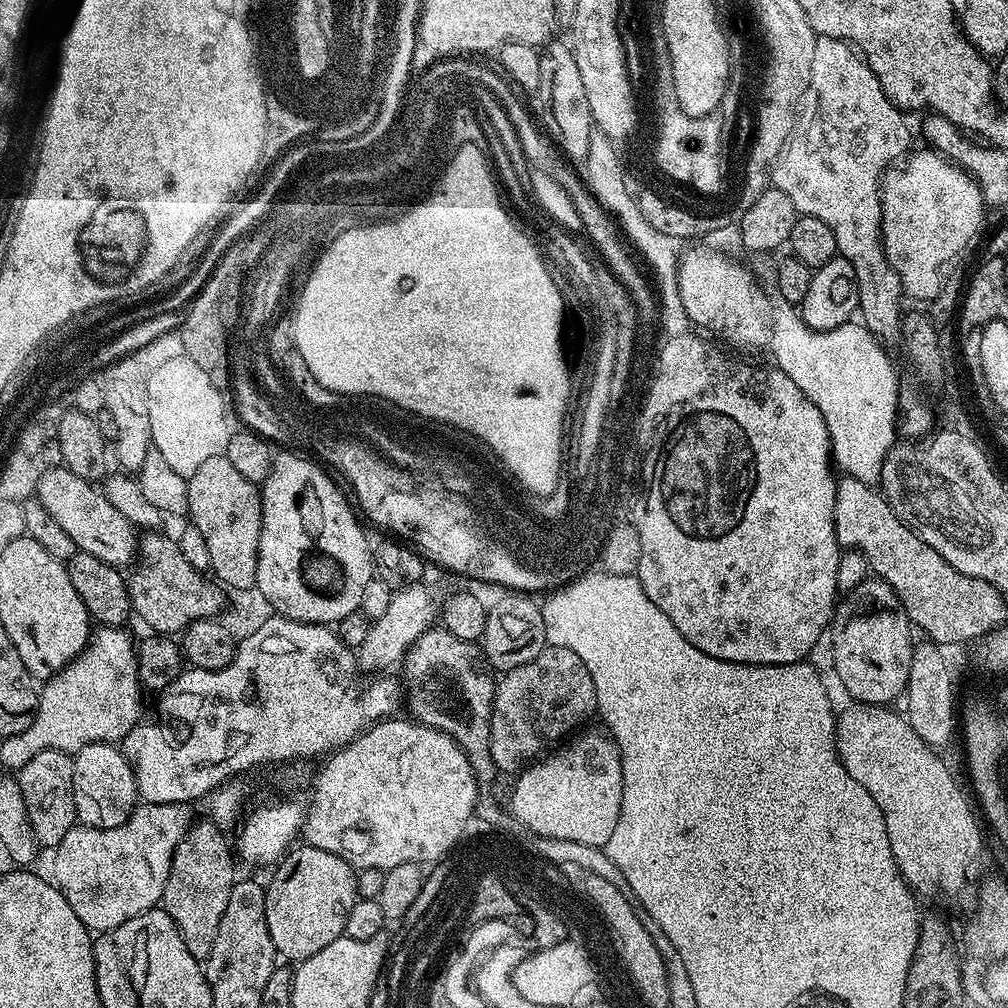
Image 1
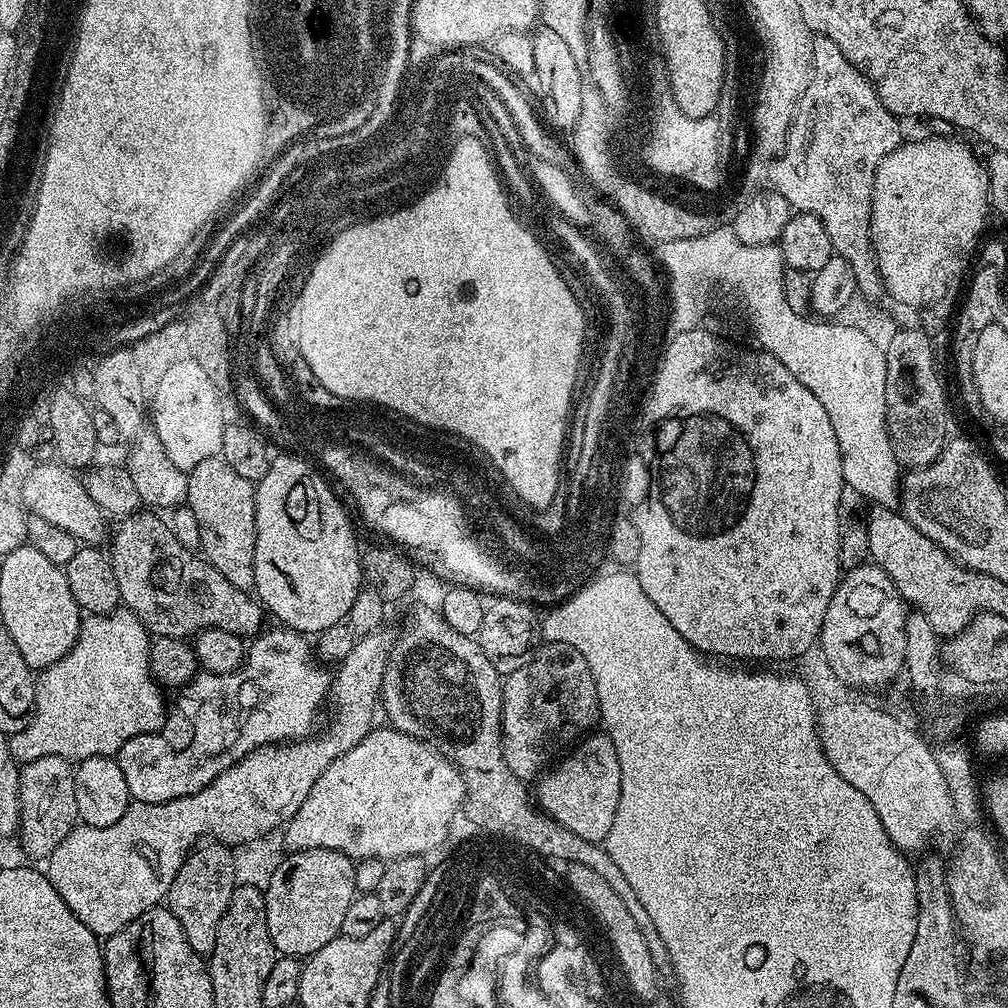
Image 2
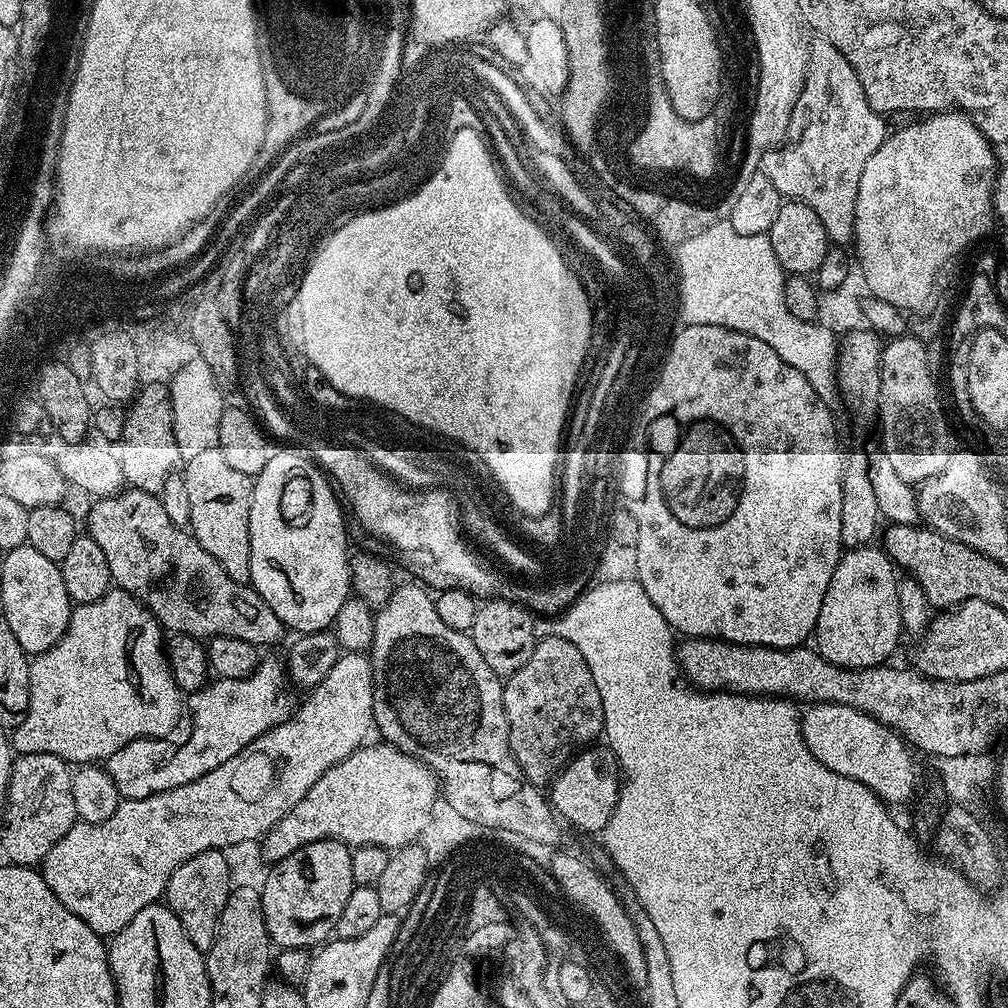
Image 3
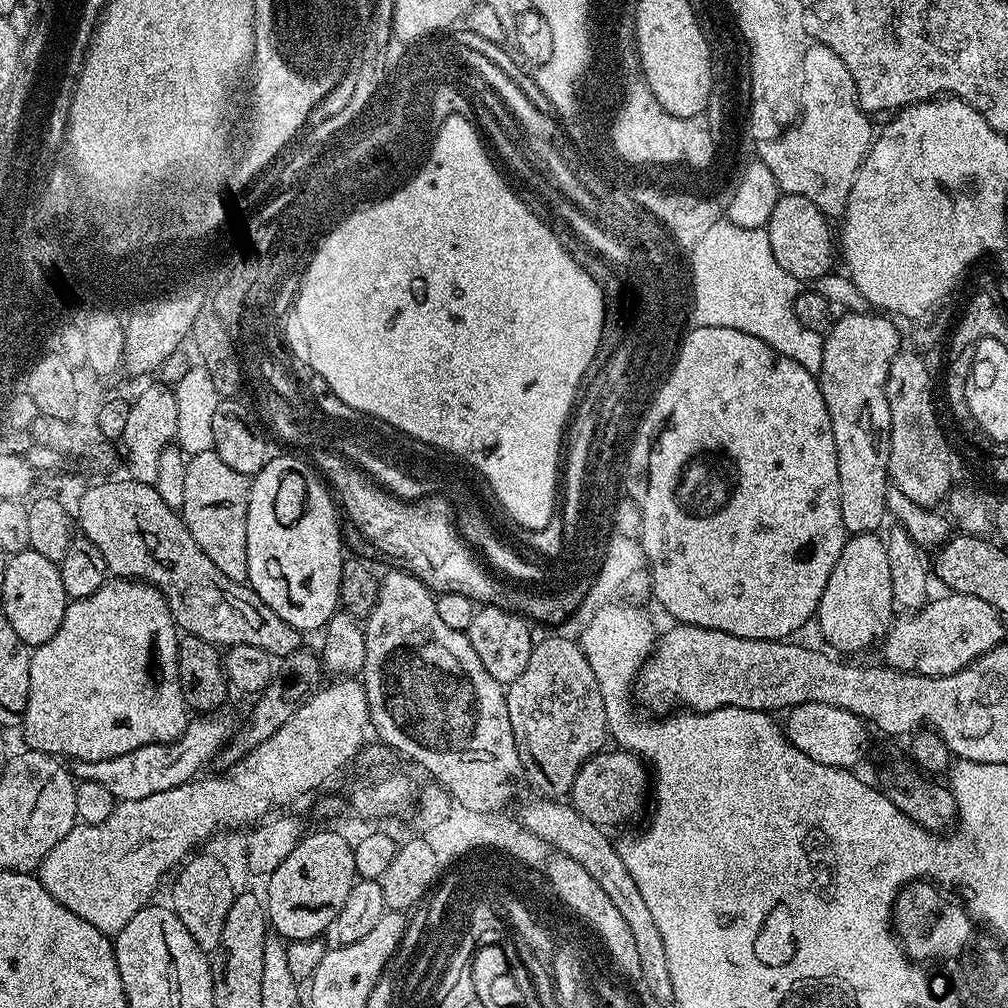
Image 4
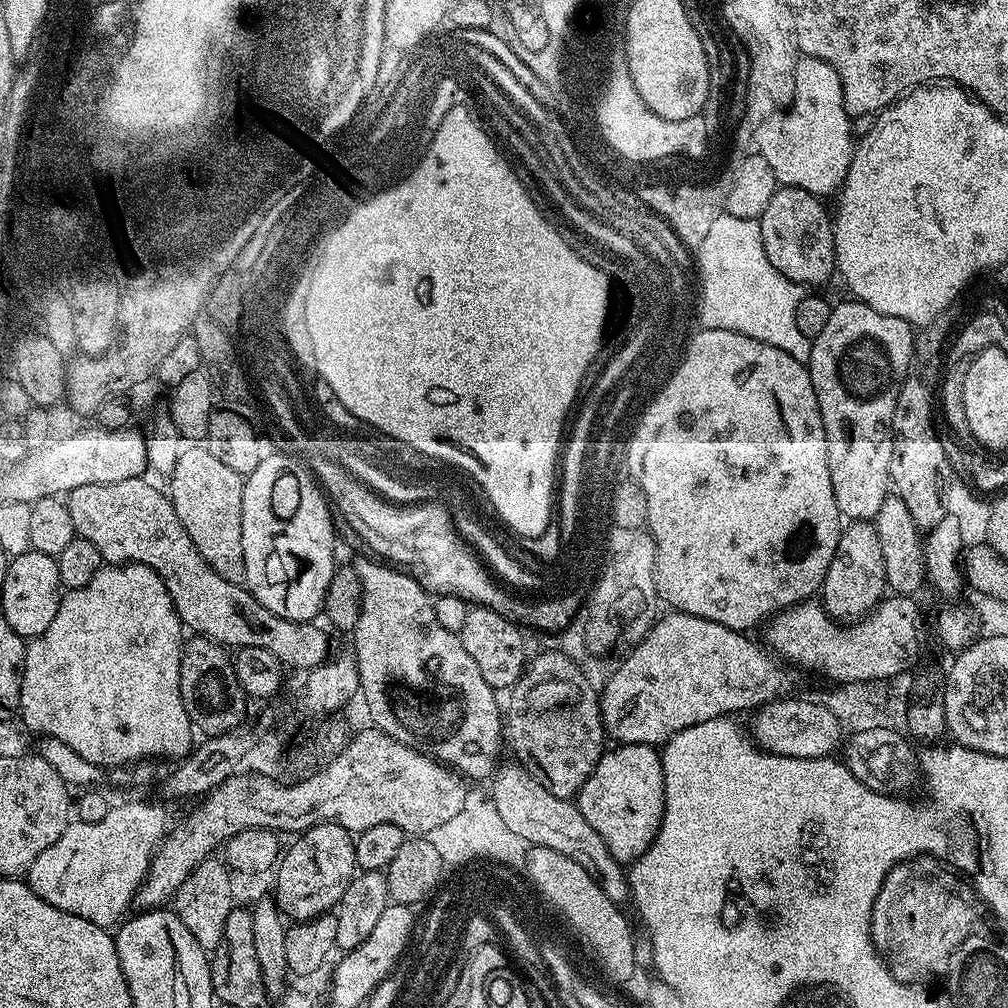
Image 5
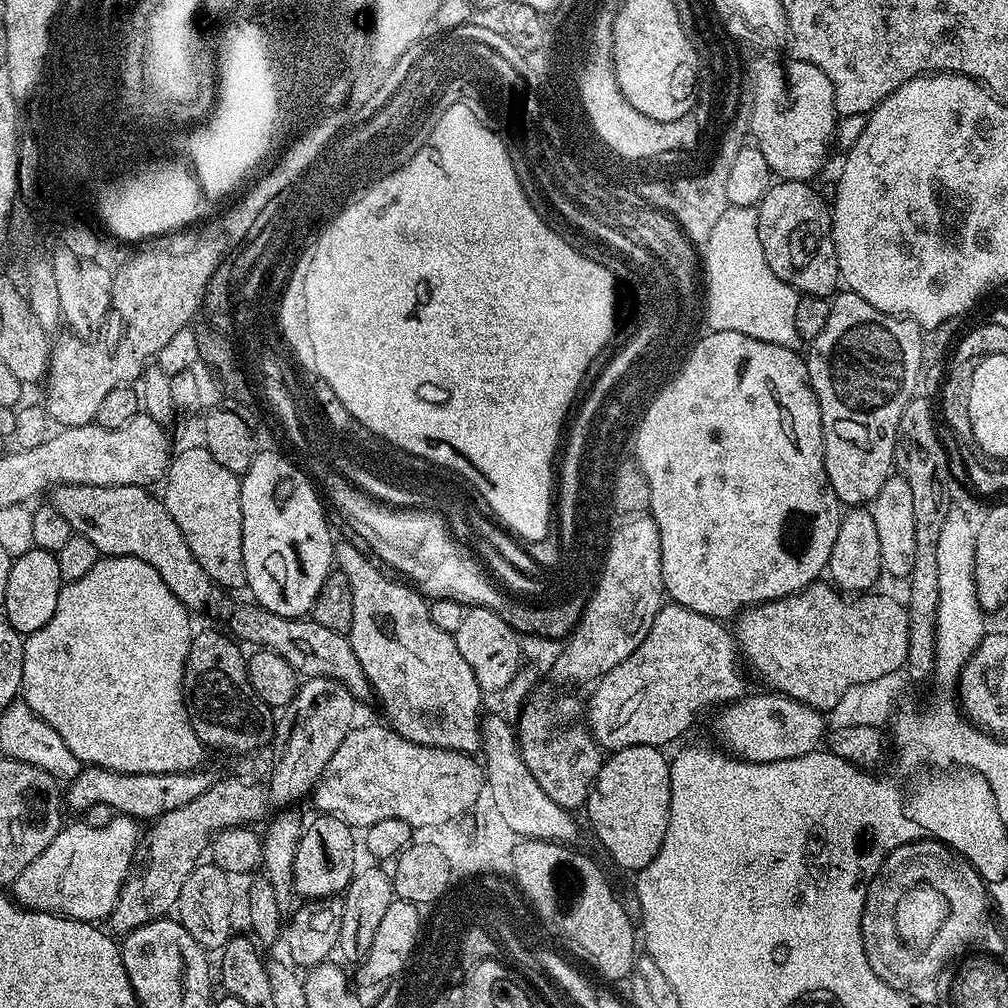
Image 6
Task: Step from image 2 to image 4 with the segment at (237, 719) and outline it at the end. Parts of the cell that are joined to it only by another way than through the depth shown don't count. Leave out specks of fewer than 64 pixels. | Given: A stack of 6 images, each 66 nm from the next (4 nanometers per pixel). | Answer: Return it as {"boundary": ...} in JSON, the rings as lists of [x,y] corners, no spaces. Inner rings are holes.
{"boundary":[[[200,714],[189,719],[188,727],[179,740],[171,740],[169,744],[142,746],[118,758],[74,760],[71,761],[70,771],[77,781],[89,780],[98,782],[98,786],[106,786],[113,801],[150,798],[150,794],[162,794],[162,790],[174,790],[174,786],[182,786],[187,780],[193,779],[199,773],[196,771],[207,760],[209,763],[229,739],[230,727],[228,728],[227,722],[220,717],[220,714]]]}

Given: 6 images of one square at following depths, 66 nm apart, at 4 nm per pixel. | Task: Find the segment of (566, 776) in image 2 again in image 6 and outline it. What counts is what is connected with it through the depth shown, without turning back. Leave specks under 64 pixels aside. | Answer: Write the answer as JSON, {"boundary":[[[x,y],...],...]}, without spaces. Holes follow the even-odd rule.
{"boundary":[[[626,746],[617,748],[598,770],[598,778],[588,796],[586,813],[592,832],[600,839],[608,856],[629,874],[642,871],[654,854],[662,850],[666,826],[670,822],[669,757],[654,746]]]}

